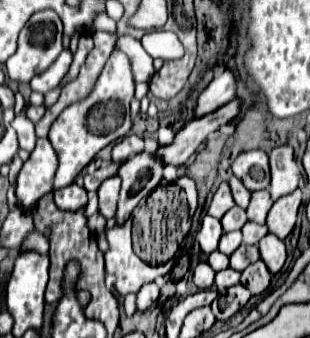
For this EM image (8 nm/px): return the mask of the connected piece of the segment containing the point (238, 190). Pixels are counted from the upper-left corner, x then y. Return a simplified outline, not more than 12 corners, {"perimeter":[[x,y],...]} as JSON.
{"perimeter":[[230,177],[232,195],[238,207],[246,209],[250,191],[238,177]]}

